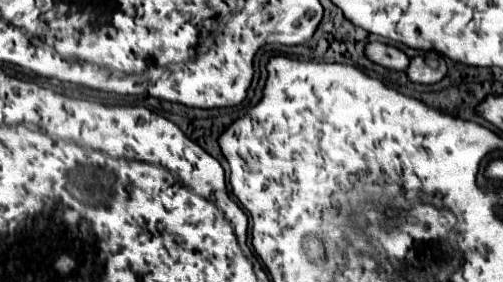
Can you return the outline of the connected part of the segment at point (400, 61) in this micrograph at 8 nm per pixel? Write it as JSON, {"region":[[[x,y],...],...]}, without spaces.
{"region":[[[371,41],[365,45],[365,57],[381,67],[395,69],[395,71],[405,71],[405,65],[409,65],[409,59],[403,51],[379,41]]]}

